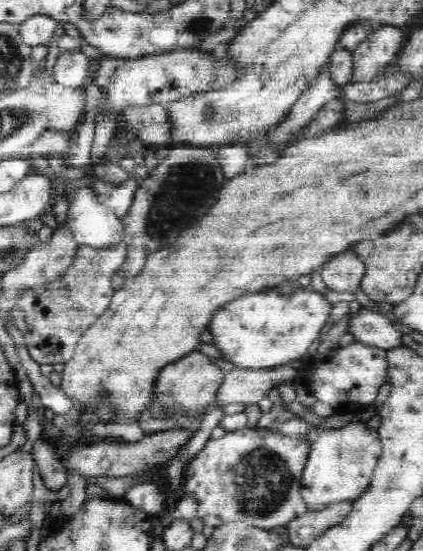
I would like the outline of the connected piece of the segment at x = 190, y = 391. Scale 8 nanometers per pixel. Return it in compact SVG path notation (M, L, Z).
M195 348L181 359L176 359L175 363L170 363L162 369L158 375L154 403L149 405L148 410L151 416L156 416L159 414L160 407L175 397L186 406L185 415L193 415L195 411L203 409L203 405L207 405L213 399L215 391L223 383L225 376L225 371L215 364L213 357L209 357Z

